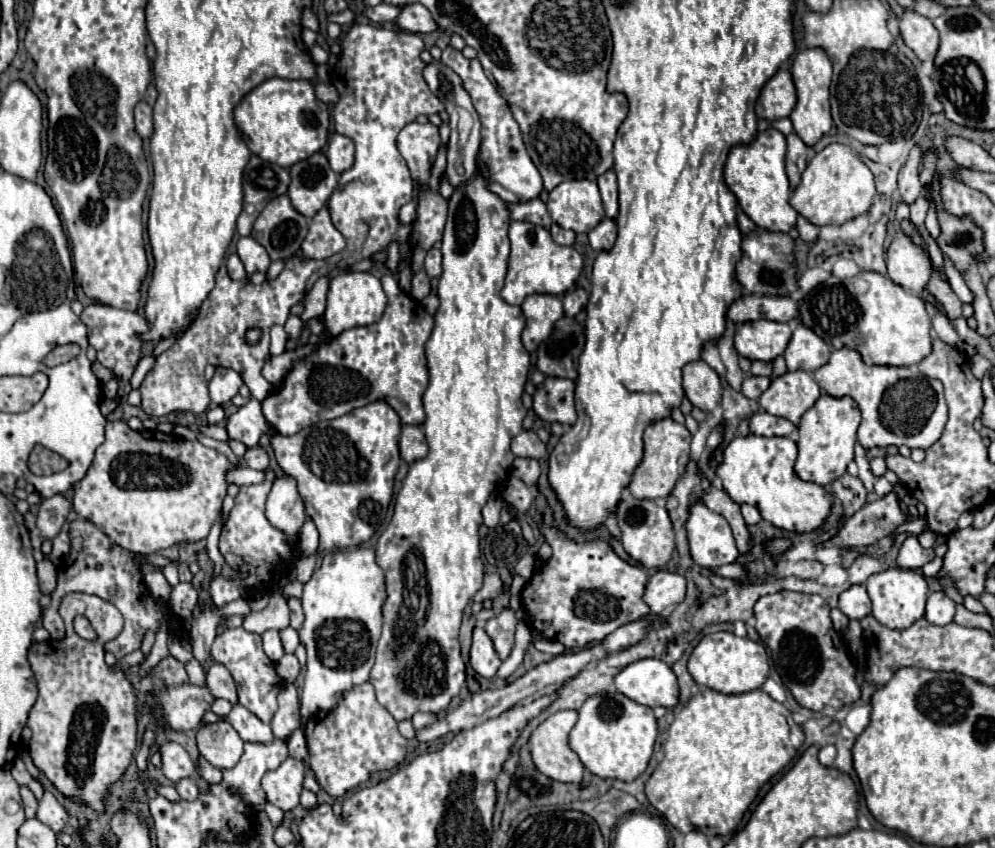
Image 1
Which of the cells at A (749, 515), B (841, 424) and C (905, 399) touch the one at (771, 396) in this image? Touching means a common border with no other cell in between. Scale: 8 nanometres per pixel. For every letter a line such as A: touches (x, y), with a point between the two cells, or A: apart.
A: apart
B: touches (808, 409)
C: touches (815, 379)

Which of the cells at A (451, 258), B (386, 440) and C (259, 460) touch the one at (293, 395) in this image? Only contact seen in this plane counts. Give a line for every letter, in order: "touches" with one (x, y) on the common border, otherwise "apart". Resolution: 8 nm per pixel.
A: touches (428, 371)
B: touches (341, 416)
C: apart

